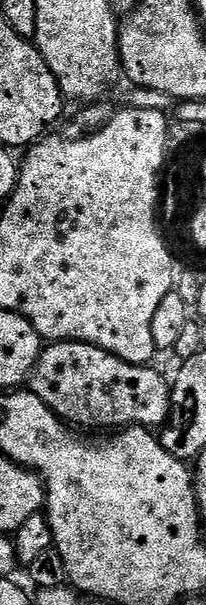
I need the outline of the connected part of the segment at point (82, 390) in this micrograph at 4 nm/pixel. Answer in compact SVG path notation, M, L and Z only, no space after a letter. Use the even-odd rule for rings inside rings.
M54 341L42 348L41 357L33 368L31 392L43 399L45 406L62 421L85 431L120 431L130 427L153 431L169 420L171 386L167 379L165 382L164 375L153 368L152 364L127 363L85 341Z

